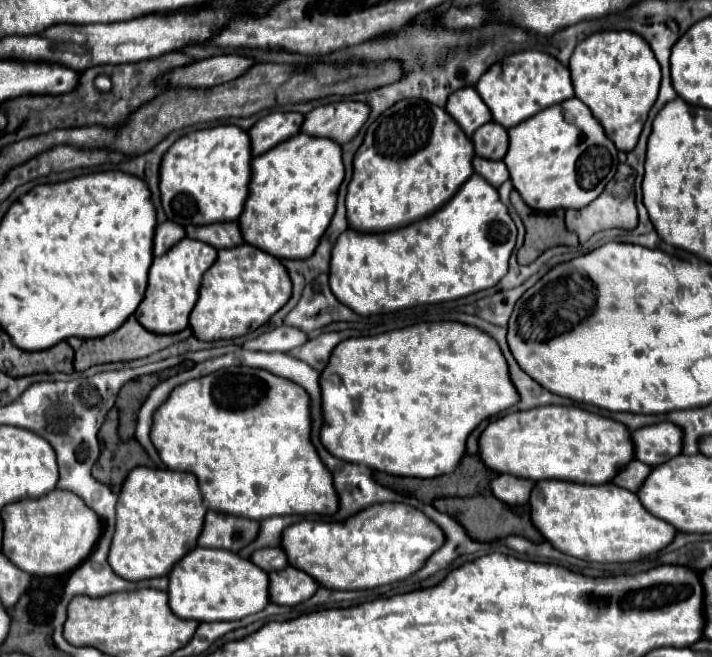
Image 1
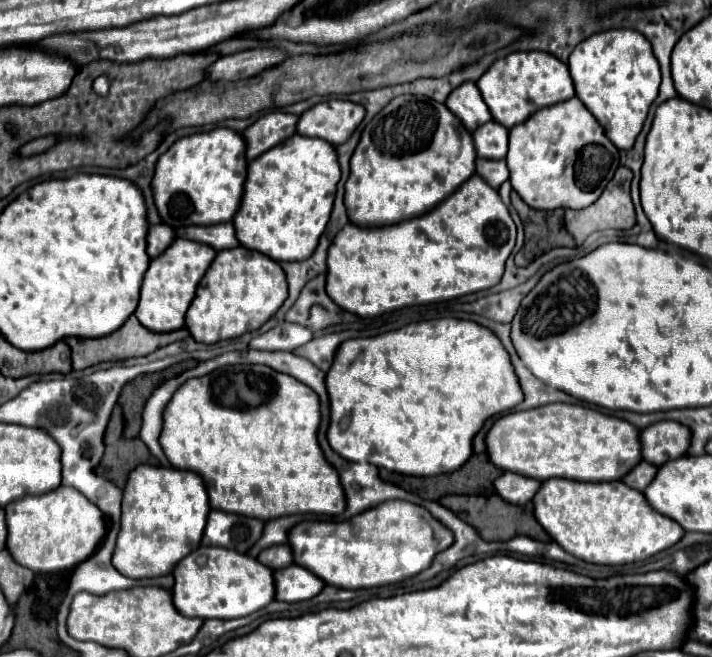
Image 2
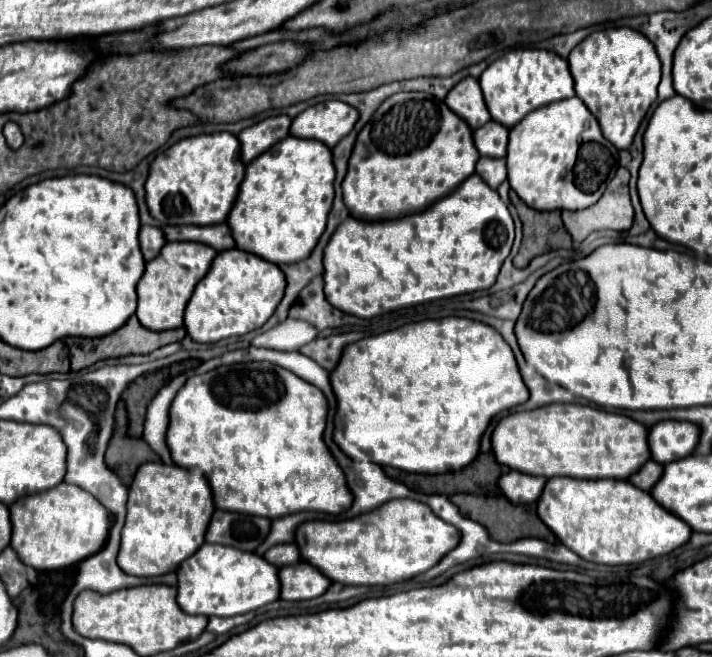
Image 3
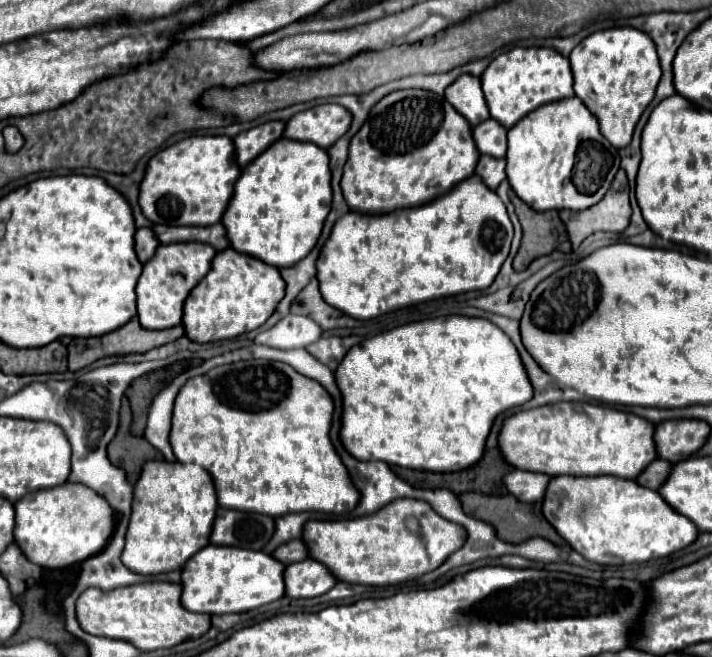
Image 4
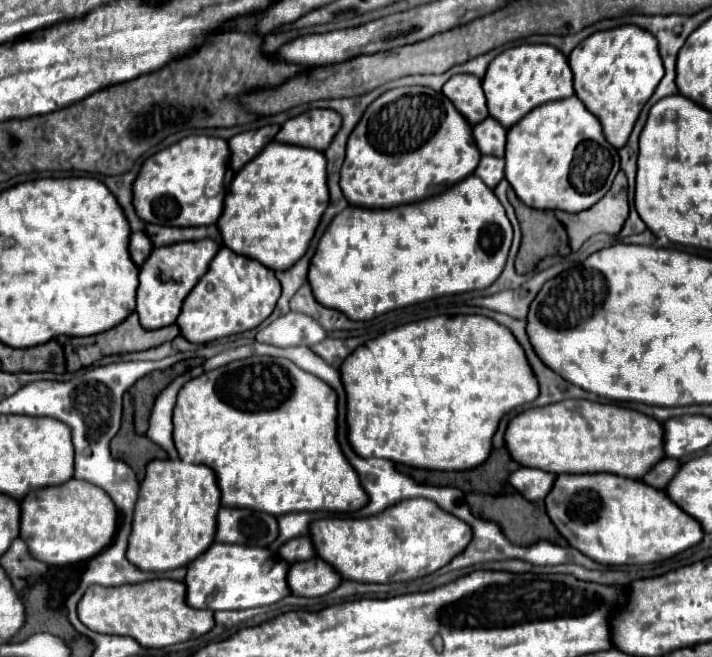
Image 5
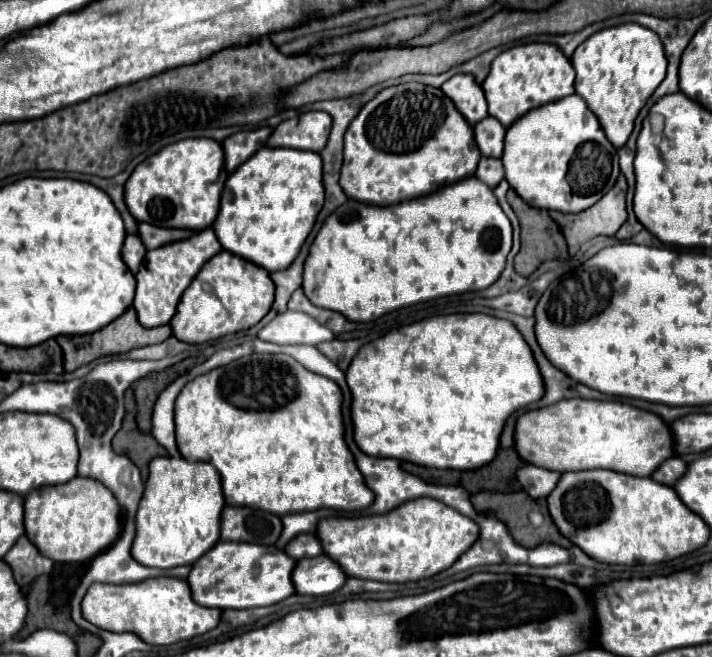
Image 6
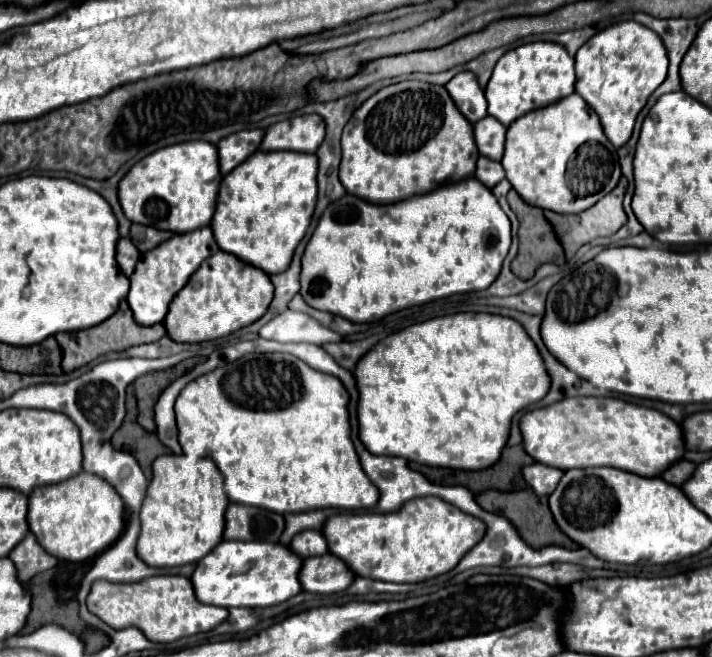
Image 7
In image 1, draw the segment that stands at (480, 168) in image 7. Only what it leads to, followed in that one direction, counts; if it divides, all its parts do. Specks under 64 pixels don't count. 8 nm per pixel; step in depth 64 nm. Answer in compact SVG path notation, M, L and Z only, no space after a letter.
M480 156L474 158L474 172L484 176L484 180L488 180L488 184L492 184L494 188L500 188L502 182L506 182L510 176L508 176L508 168L502 160L484 160Z

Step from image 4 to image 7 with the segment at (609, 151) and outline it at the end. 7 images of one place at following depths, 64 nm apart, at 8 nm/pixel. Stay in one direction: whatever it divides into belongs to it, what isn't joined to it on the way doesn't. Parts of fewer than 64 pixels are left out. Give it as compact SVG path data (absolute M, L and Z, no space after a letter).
M576 92L512 122L502 166L524 202L558 214L584 212L612 192L622 176L616 148L604 136L596 112Z

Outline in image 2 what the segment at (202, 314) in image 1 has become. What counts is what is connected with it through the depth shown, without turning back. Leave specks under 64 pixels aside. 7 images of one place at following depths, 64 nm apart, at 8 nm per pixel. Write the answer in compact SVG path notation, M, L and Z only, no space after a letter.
M242 246L224 250L216 254L212 266L198 284L196 296L186 312L186 328L196 342L204 344L236 338L258 330L268 318L276 314L286 296L288 284L278 262Z

